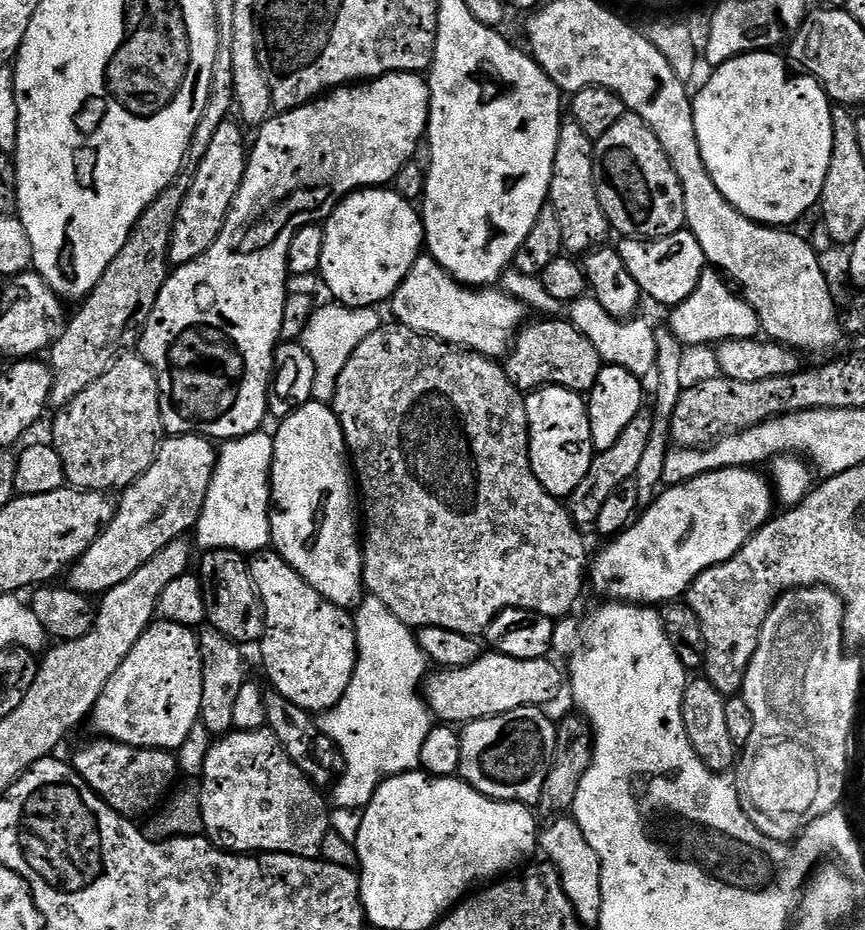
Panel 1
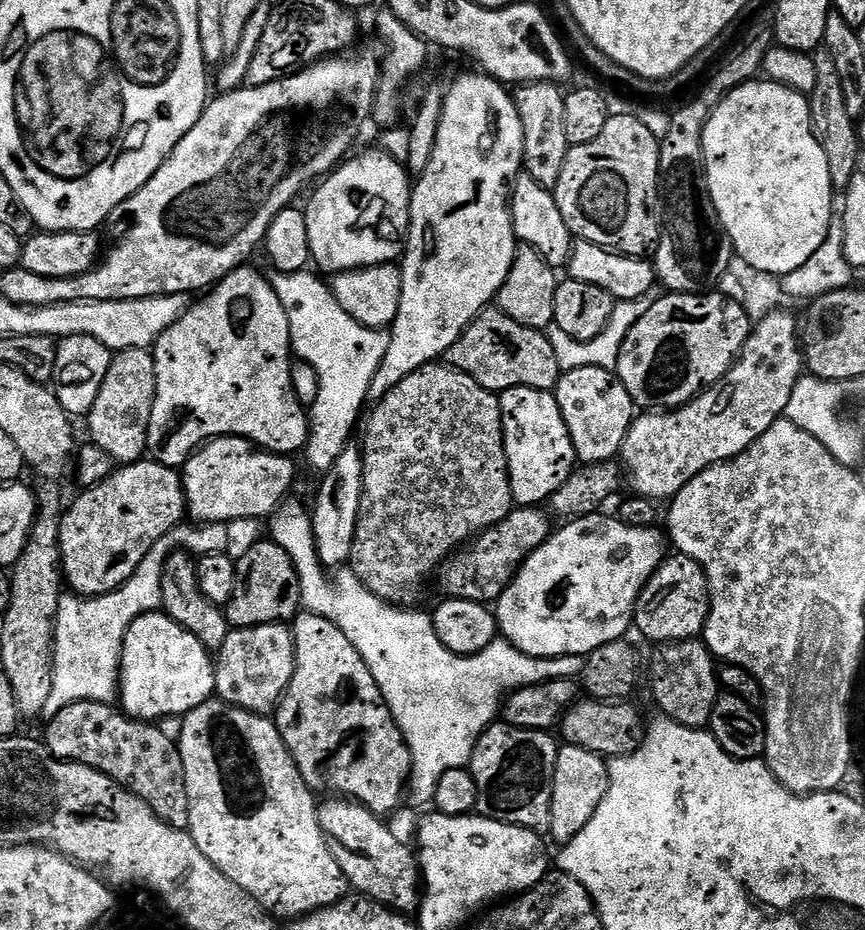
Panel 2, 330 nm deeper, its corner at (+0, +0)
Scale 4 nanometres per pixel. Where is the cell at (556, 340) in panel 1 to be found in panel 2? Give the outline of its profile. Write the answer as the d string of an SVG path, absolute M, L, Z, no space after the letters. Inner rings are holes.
M489 306L461 334L454 352L465 360L463 363L469 369L481 368L486 375L493 376L502 387L509 390L521 386L544 386L549 383L547 380L559 374L560 364L556 361L556 352L551 342L536 328L539 327L522 323L499 307Z

